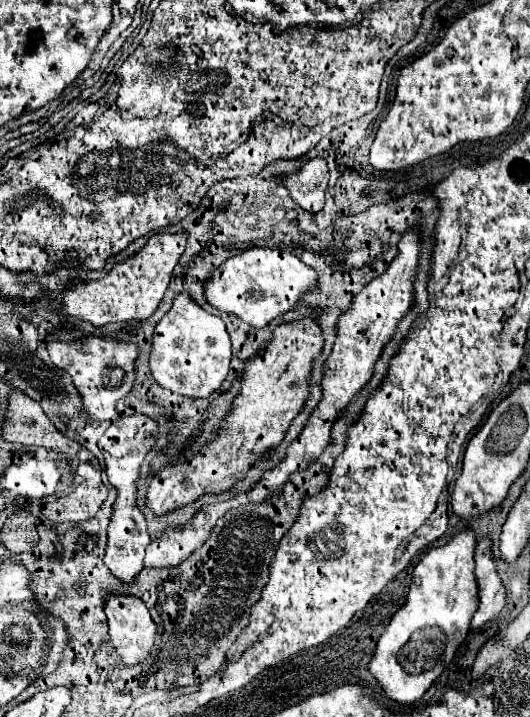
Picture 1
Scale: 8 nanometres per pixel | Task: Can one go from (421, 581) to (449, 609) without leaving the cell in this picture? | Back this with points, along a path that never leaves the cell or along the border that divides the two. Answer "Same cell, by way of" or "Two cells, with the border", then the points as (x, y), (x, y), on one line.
Same cell, by way of (434, 599)

